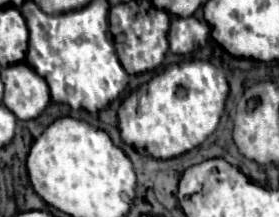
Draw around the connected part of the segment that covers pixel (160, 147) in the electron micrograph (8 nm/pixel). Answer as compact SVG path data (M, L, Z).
M185 60L179 64L169 66L165 72L151 78L147 84L143 84L139 90L131 92L119 106L119 130L125 144L131 144L139 154L169 160L175 156L181 156L195 146L199 146L209 134L215 132L219 118L225 108L225 100L229 94L229 84L225 78L225 72L221 68L215 68L211 62L205 60Z

